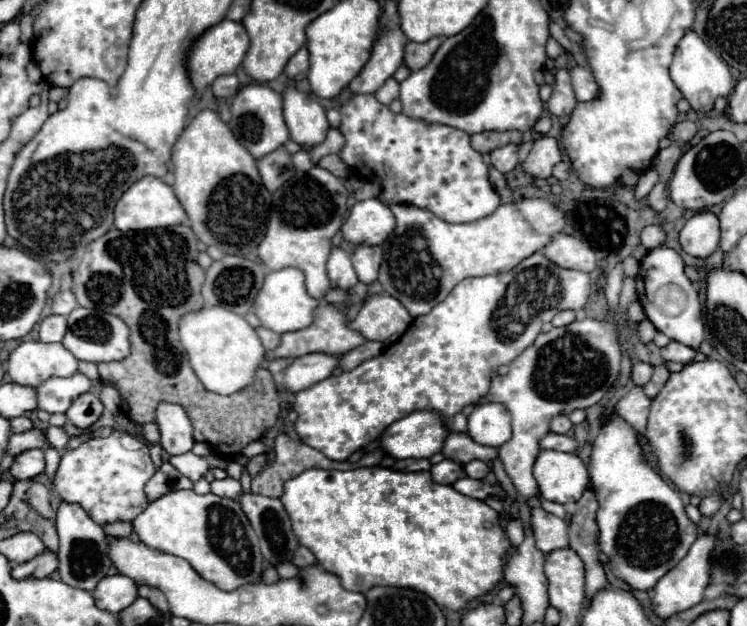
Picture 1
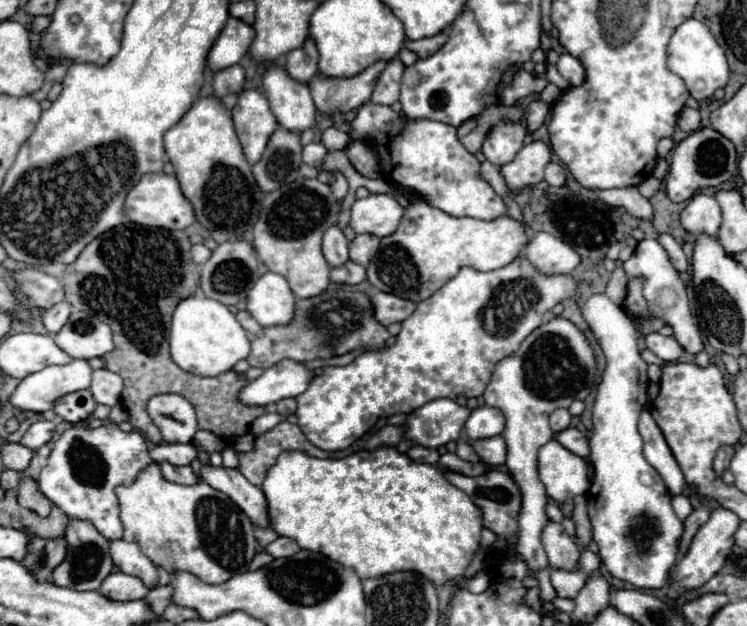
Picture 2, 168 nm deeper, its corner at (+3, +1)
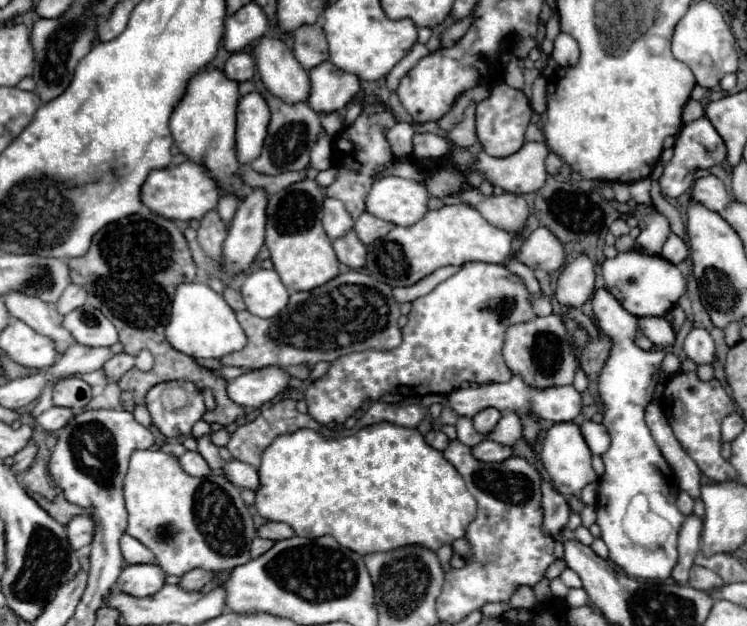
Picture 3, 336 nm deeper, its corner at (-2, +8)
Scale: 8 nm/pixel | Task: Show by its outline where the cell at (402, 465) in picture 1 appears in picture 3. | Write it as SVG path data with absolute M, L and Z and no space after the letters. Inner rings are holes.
M428 431L428 433L424 435L424 439L426 439L426 443L428 443L430 447L434 447L436 451L444 451L446 445L448 445L448 437L446 437L442 431Z

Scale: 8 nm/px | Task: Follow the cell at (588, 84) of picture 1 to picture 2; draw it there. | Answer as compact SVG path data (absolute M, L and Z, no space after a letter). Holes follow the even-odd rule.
M563 52L557 60L557 70L559 74L571 84L571 86L581 86L585 80L585 70L577 58L573 58L569 52Z

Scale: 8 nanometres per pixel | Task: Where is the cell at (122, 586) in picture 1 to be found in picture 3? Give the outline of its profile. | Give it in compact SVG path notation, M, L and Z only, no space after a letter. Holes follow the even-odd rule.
M128 565L118 577L122 593L134 597L148 597L164 585L166 573L158 565Z

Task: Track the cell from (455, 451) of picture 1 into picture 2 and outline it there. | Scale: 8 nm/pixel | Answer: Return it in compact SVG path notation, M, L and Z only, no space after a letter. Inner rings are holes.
M493 436L493 438L483 438L483 440L469 440L469 444L473 446L473 450L479 454L479 458L483 462L487 462L489 466L501 466L505 464L505 456L507 456L507 444L505 438Z

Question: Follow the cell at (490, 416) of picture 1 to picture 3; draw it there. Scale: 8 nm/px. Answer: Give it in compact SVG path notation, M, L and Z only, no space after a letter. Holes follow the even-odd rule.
M488 407L488 409L480 411L478 415L474 415L472 423L474 423L474 429L476 429L478 433L486 435L486 433L490 433L490 431L494 429L494 425L500 421L500 417L502 417L502 411Z

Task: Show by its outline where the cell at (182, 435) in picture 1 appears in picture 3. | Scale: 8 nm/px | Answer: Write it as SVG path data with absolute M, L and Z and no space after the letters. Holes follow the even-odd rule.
M168 381L154 385L146 395L152 423L166 437L190 435L192 425L202 419L206 405L194 383Z

